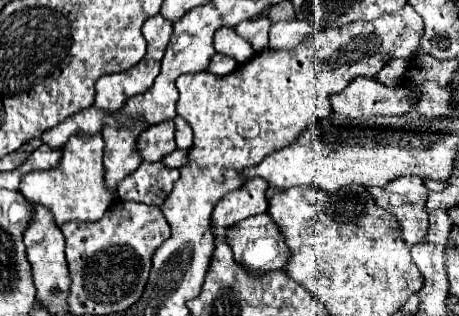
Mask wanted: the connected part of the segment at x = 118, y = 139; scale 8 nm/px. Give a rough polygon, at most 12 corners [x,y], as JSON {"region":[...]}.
{"region":[[143,128],[101,132],[105,140],[105,186],[117,200],[119,182],[141,158],[133,144]]}

